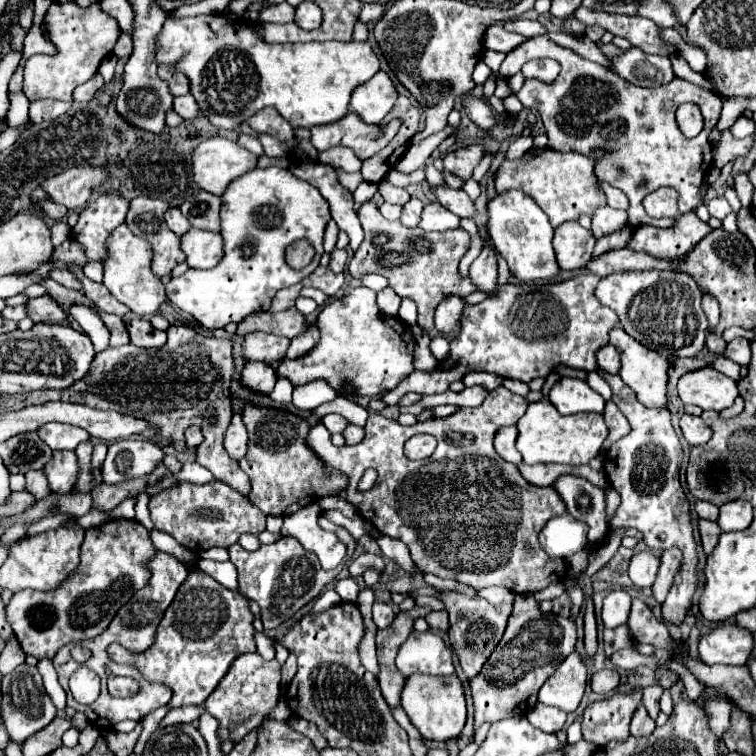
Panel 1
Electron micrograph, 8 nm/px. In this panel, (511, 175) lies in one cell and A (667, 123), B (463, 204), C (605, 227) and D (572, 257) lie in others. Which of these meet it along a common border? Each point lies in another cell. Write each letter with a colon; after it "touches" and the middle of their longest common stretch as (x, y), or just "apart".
A: touches (568, 151)
B: apart
C: touches (597, 208)
D: touches (566, 222)

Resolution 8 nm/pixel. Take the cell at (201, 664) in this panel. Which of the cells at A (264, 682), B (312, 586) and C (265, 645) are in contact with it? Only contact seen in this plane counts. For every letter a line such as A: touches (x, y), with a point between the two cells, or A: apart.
A: touches (227, 672)
B: touches (242, 594)
C: touches (254, 641)

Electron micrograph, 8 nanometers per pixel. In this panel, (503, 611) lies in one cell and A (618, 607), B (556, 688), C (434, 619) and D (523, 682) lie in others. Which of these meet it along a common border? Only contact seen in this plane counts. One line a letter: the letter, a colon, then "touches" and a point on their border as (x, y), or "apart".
A: apart
B: apart
C: touches (448, 619)
D: touches (497, 643)

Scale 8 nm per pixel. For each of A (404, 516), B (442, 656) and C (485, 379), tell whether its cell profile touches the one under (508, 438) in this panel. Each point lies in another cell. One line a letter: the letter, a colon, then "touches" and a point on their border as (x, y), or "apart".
A: touches (497, 451)
B: apart
C: apart

